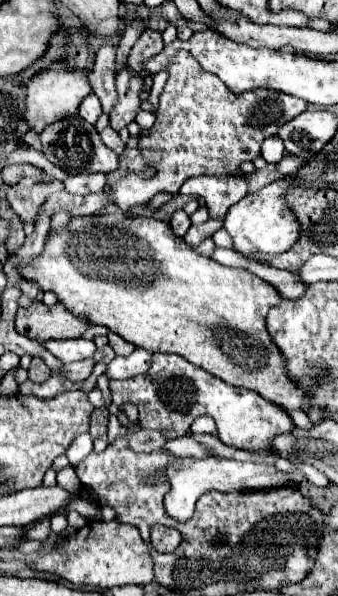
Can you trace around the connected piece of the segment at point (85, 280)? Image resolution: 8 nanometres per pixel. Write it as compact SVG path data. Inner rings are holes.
M123 212L71 218L61 232L49 234L35 260L21 260L17 270L43 292L53 292L75 316L91 320L91 324L105 326L135 346L149 352L177 354L191 364L205 368L223 382L249 388L289 410L303 410L307 406L303 398L305 392L295 388L295 384L285 376L283 356L265 328L269 308L281 302L277 288L249 270L223 266L197 254L183 238L171 232L169 224L161 220L127 218ZM121 276L143 276L143 280L121 280Z

